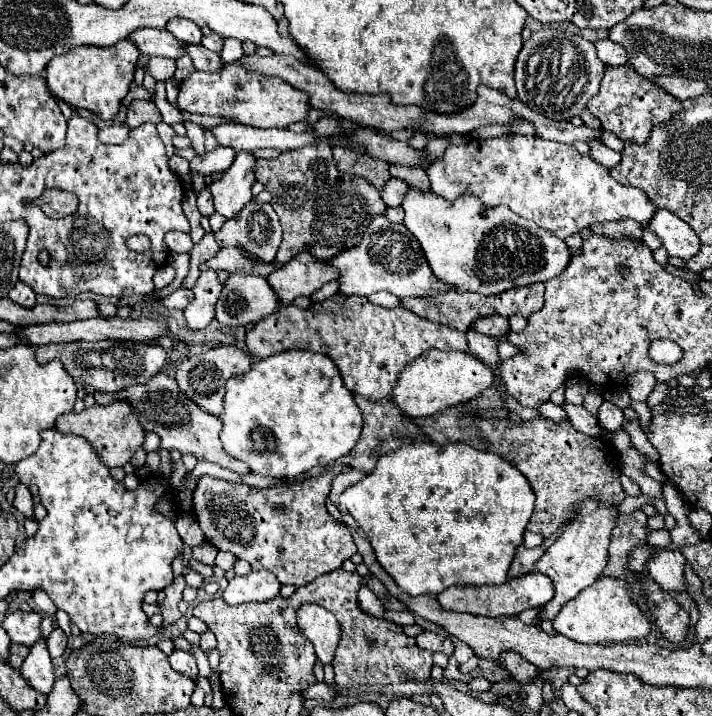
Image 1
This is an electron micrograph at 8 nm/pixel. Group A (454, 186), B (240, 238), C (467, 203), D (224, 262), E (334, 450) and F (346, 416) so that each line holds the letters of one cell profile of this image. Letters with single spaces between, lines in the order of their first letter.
A
B
C
D
E F

